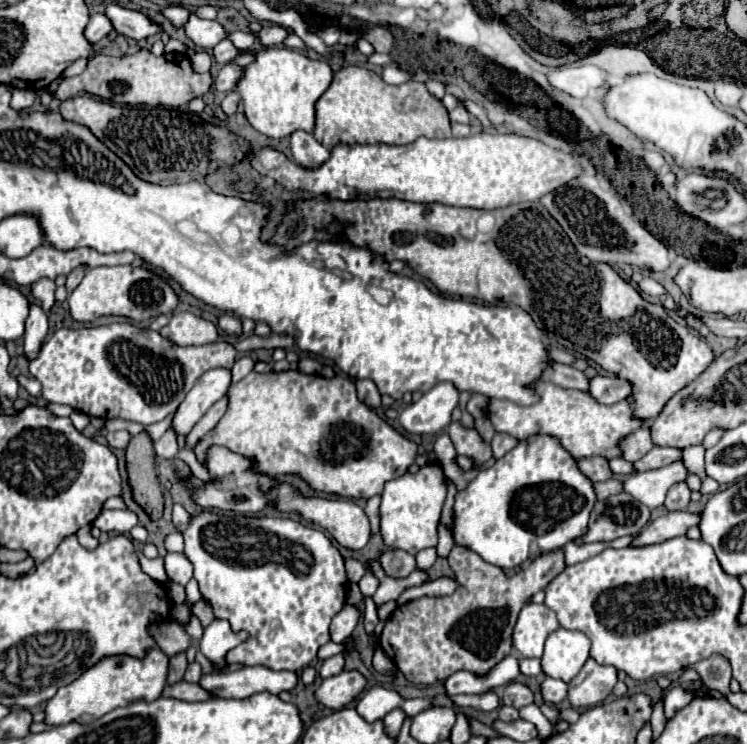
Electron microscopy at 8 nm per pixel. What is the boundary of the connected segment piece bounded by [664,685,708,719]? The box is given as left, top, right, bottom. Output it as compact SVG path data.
M682 685L672 687L672 689L668 691L666 699L664 699L664 713L666 713L666 717L672 719L672 717L674 717L680 709L684 709L692 699L696 699L696 697L704 697L704 695L708 695L708 693L702 691L702 689L688 691L688 689L684 689Z

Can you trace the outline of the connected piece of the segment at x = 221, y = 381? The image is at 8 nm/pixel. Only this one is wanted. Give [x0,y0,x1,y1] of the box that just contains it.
[172,367,230,435]

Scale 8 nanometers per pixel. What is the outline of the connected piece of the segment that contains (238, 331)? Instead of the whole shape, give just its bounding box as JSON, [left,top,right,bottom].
[218,313,242,335]

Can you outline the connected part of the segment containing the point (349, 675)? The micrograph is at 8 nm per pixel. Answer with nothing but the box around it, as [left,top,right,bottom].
[314,671,366,711]

